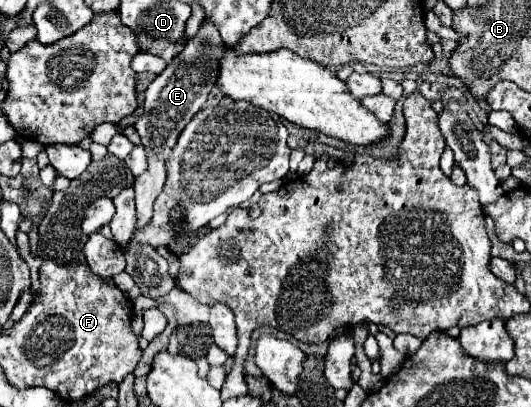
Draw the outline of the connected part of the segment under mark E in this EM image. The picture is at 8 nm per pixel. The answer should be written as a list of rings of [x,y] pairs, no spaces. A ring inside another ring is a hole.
[[[204,20],[198,36],[188,40],[186,48],[178,56],[174,56],[174,60],[168,64],[168,68],[160,76],[156,76],[156,80],[150,82],[150,86],[146,90],[144,114],[134,124],[134,128],[142,136],[142,144],[148,150],[148,170],[144,174],[140,174],[134,182],[136,210],[138,210],[136,224],[148,224],[152,218],[152,204],[154,204],[156,196],[162,192],[162,186],[166,180],[164,160],[170,156],[170,150],[176,144],[176,138],[180,136],[182,128],[202,108],[208,92],[214,86],[214,78],[218,72],[218,58],[222,58],[222,44],[224,42],[222,42],[216,26],[210,26],[210,22]]]

